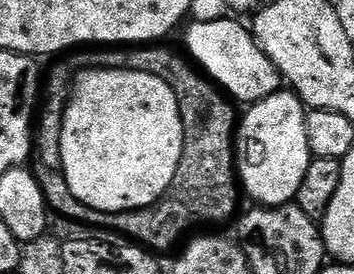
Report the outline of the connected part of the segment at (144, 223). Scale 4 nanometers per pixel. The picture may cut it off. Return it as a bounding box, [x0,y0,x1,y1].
[31,45,239,252]

